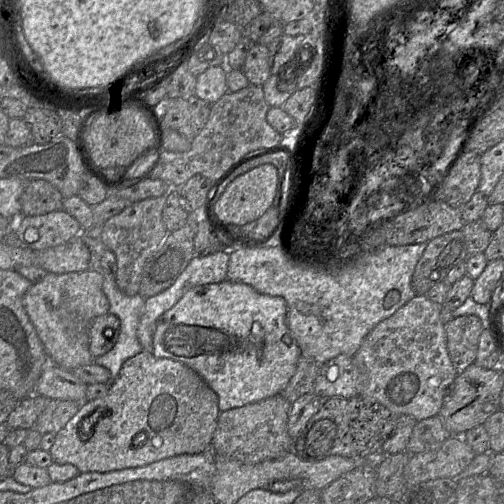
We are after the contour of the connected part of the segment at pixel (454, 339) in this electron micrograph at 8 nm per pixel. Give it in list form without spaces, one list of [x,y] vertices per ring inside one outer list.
[[[475,315],[453,317],[445,324],[447,349],[458,374],[476,361],[479,338],[484,329],[484,322]]]

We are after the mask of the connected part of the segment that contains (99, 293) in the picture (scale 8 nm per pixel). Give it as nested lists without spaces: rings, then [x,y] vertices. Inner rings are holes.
[[[95,270],[52,273],[32,284],[23,296],[23,306],[44,345],[50,362],[66,370],[94,362],[89,349],[92,321],[109,312],[110,304],[103,292],[103,276]]]

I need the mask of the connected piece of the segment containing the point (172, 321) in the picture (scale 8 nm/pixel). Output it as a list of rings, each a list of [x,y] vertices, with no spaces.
[[[225,279],[219,283],[196,286],[188,290],[184,296],[168,311],[163,313],[155,324],[152,353],[158,358],[179,361],[196,371],[204,381],[217,393],[220,411],[241,407],[282,393],[289,380],[295,374],[301,349],[287,326],[287,303],[283,297],[262,294],[250,285]]]

